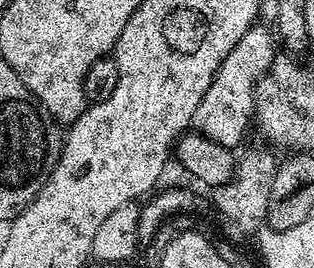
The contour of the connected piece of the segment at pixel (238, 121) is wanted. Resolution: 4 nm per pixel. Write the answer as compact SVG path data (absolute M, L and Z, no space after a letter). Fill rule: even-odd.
M255 25L236 41L236 49L224 57L220 69L216 71L216 77L212 77L212 85L208 85L208 93L204 93L200 105L196 105L194 114L193 130L210 138L218 145L231 149L243 146L242 138L246 130L251 130L254 118L254 98L258 88L258 80L262 79L270 71L276 58L276 35L263 25Z

